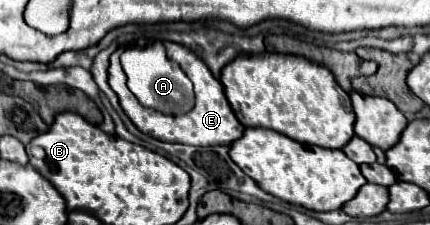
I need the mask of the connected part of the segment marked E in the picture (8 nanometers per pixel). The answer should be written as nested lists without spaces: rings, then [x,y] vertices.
[[[167,41],[165,43],[167,47],[167,57],[175,63],[181,65],[181,69],[185,71],[185,75],[191,79],[193,87],[195,87],[195,107],[185,113],[185,115],[163,115],[155,109],[149,109],[149,107],[143,107],[137,97],[129,91],[127,87],[127,77],[121,69],[121,63],[119,63],[119,55],[123,53],[123,49],[115,51],[111,55],[111,65],[109,65],[109,85],[111,89],[117,93],[119,97],[119,103],[123,107],[123,111],[129,115],[129,119],[135,123],[135,127],[155,139],[161,139],[161,141],[167,141],[167,143],[183,143],[183,145],[195,145],[195,147],[209,147],[209,145],[233,145],[237,139],[243,137],[243,131],[245,127],[237,121],[227,97],[225,97],[225,91],[223,91],[223,85],[219,79],[213,77],[213,73],[209,73],[209,67],[187,47],[179,45],[179,43],[171,43]]]

